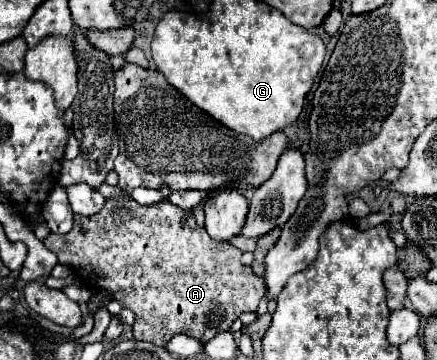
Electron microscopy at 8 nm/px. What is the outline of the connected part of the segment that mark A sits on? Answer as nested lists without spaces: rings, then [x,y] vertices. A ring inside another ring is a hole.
[[[131,196],[107,198],[95,216],[75,216],[75,224],[67,234],[49,234],[43,244],[57,254],[59,262],[75,272],[75,278],[89,290],[107,294],[123,308],[135,312],[133,336],[151,344],[165,344],[175,334],[187,334],[207,344],[215,334],[229,330],[241,312],[257,312],[265,296],[263,280],[253,274],[251,266],[241,262],[241,250],[229,242],[215,242],[205,228],[197,228],[193,214],[159,202],[141,206]]]

